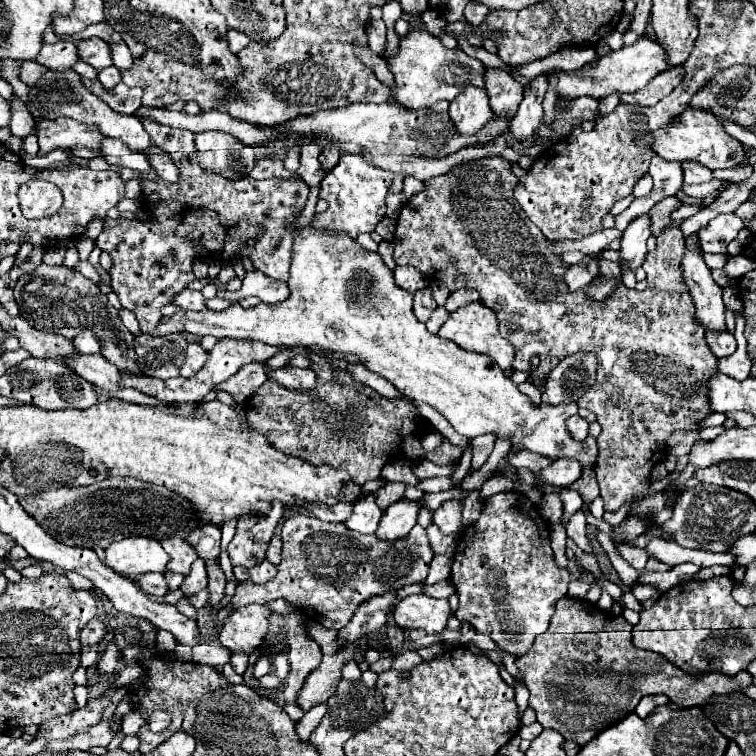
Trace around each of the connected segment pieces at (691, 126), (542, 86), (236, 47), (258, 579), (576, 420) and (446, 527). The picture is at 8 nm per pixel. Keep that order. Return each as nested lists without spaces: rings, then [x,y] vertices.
[[[690,106],[686,108],[686,112],[676,116],[676,120],[668,128],[654,130],[652,138],[654,138],[654,142],[652,142],[654,152],[668,162],[670,160],[676,160],[676,162],[694,160],[710,170],[718,170],[718,168],[734,168],[744,160],[742,144],[736,138],[726,134],[726,130],[718,122],[718,118],[712,112],[694,110]]]
[[[536,76],[524,100],[520,102],[518,112],[510,124],[510,132],[518,142],[528,140],[542,126],[542,100],[546,94],[546,86],[548,86],[548,78]]]
[[[228,30],[228,42],[230,42],[230,50],[234,54],[238,54],[242,48],[246,48],[246,44],[250,42],[246,34],[242,32],[236,32],[236,30]]]
[[[264,560],[264,562],[260,562],[258,566],[252,566],[252,568],[248,570],[250,580],[252,580],[254,584],[264,584],[264,582],[268,582],[276,572],[278,572],[278,568],[276,568],[274,564],[270,564],[268,560]]]
[[[570,416],[570,418],[566,420],[566,426],[568,426],[570,436],[574,436],[574,440],[578,440],[578,442],[586,440],[586,436],[588,436],[588,422],[586,422],[584,418],[580,418],[580,416]]]
[[[448,500],[434,510],[434,524],[444,532],[452,534],[454,530],[462,530],[462,506],[456,500]]]

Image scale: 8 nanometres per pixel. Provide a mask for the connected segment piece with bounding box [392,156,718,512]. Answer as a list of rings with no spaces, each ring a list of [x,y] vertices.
[[[502,156],[462,162],[450,172],[426,180],[424,190],[410,196],[400,210],[392,256],[398,266],[410,264],[426,278],[444,282],[450,292],[460,288],[478,290],[482,304],[498,314],[500,334],[514,346],[516,356],[512,368],[530,370],[530,360],[534,356],[540,358],[538,368],[530,374],[530,382],[534,384],[572,352],[584,350],[598,356],[606,352],[606,366],[598,366],[596,382],[586,392],[586,400],[578,402],[578,406],[594,412],[602,426],[602,434],[596,438],[600,454],[594,472],[600,496],[604,498],[604,510],[614,512],[636,492],[648,492],[650,470],[666,456],[666,440],[670,434],[674,430],[698,430],[698,422],[710,414],[706,384],[708,378],[718,372],[718,358],[710,352],[704,330],[694,320],[696,308],[682,280],[680,262],[686,238],[676,224],[664,228],[662,234],[656,236],[655,250],[648,252],[642,265],[648,274],[648,288],[636,292],[620,284],[610,298],[596,304],[586,298],[590,286],[574,294],[566,290],[564,272],[568,266],[560,256],[550,252],[550,242],[526,220],[522,208],[518,208],[514,200],[516,180],[510,162]]]

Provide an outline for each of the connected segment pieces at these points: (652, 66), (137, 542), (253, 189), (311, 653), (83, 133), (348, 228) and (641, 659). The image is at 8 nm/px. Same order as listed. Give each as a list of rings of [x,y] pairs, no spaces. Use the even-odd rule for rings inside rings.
[[[642,36],[632,46],[624,46],[622,50],[610,52],[610,54],[598,58],[598,62],[590,70],[584,70],[584,72],[558,70],[556,72],[558,82],[554,86],[554,92],[556,92],[558,100],[574,100],[580,96],[590,96],[590,98],[602,100],[614,92],[618,92],[618,94],[636,92],[638,88],[644,88],[654,76],[658,76],[660,72],[664,72],[668,68],[670,68],[670,64],[666,62],[666,54],[664,54],[662,46],[654,38]]]
[[[130,536],[120,542],[112,542],[106,548],[106,566],[124,574],[138,576],[146,572],[166,572],[170,556],[164,552],[158,540],[146,536]]]
[[[144,116],[138,118],[142,118],[150,132],[154,146],[168,152],[179,168],[178,182],[166,182],[162,178],[144,180],[142,206],[150,218],[146,222],[106,218],[96,246],[112,256],[112,290],[120,298],[120,304],[136,314],[140,330],[144,334],[152,332],[160,322],[158,318],[162,318],[160,308],[170,304],[172,296],[194,280],[192,264],[196,258],[208,262],[214,260],[226,266],[226,262],[248,256],[256,270],[274,280],[288,282],[292,242],[284,224],[294,210],[304,208],[308,198],[306,182],[278,178],[250,180],[250,176],[228,180],[206,172],[198,165],[194,146],[184,146],[194,144],[192,132],[152,124],[152,120]],[[258,226],[264,226],[264,232],[258,236],[254,248],[248,250],[246,240],[258,232]]]
[[[270,612],[270,626],[276,626],[280,630],[284,630],[284,636],[286,636],[286,646],[288,646],[288,654],[290,654],[290,674],[286,676],[282,688],[278,690],[266,690],[258,684],[258,680],[254,678],[254,666],[248,666],[248,670],[244,672],[244,682],[250,686],[250,688],[256,688],[262,696],[270,698],[270,700],[282,700],[282,702],[288,702],[288,704],[296,704],[296,696],[298,696],[298,690],[302,688],[306,676],[320,664],[322,660],[322,652],[318,648],[318,644],[314,640],[310,640],[310,634],[306,632],[306,628],[302,628],[302,620],[306,620],[306,616],[302,612],[294,612],[294,616],[274,616],[274,612]]]
[[[60,118],[56,122],[40,120],[36,136],[40,144],[40,154],[48,154],[56,148],[74,148],[74,146],[100,150],[100,140],[104,138],[96,126],[80,124],[70,118]]]
[[[340,156],[338,164],[326,172],[320,182],[320,196],[328,200],[328,210],[316,214],[314,224],[330,230],[344,230],[352,238],[358,238],[362,232],[374,232],[376,224],[386,216],[386,192],[392,184],[394,174],[374,168],[360,156]]]
[[[564,596],[558,600],[556,614],[552,618],[554,622],[548,628],[548,632],[540,634],[534,640],[532,650],[526,656],[518,658],[516,666],[526,676],[526,686],[530,690],[530,708],[536,712],[536,718],[542,724],[542,728],[552,728],[560,732],[566,740],[572,740],[580,746],[590,742],[604,728],[632,714],[636,704],[642,700],[642,696],[666,694],[672,704],[680,708],[690,708],[690,706],[706,704],[706,700],[712,694],[730,694],[730,692],[738,692],[740,686],[752,684],[752,676],[748,672],[738,672],[736,676],[722,676],[720,672],[690,676],[688,672],[674,668],[674,664],[658,656],[656,652],[634,648],[632,632],[620,630],[620,628],[630,628],[626,620],[622,616],[616,618],[612,612],[602,610],[598,604],[592,604],[588,600]]]

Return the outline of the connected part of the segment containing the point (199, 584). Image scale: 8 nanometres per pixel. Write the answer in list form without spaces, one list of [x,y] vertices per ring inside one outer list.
[[[198,558],[198,560],[194,560],[192,570],[190,570],[190,574],[184,578],[180,590],[182,590],[186,596],[190,596],[190,594],[200,592],[200,590],[206,588],[206,586],[208,586],[208,576],[206,576],[206,568],[204,568],[204,560]]]

